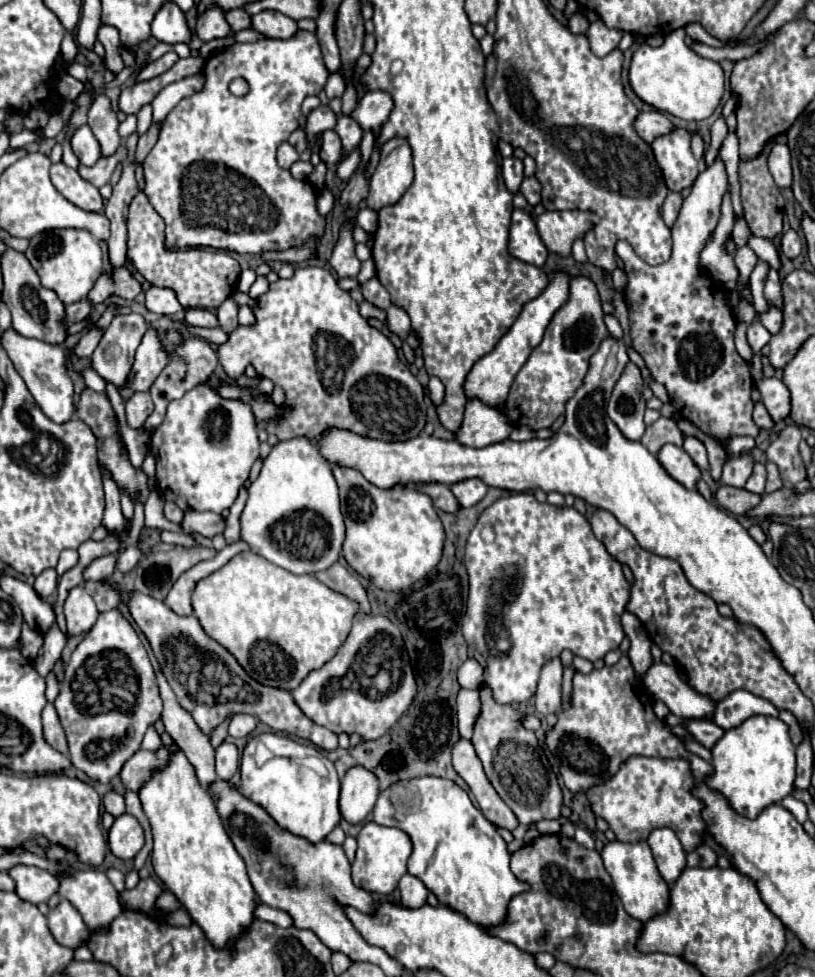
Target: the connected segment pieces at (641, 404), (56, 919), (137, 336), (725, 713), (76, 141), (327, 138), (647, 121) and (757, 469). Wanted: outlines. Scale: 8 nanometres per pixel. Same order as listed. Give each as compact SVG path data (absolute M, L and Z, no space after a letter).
M628 362L606 406L606 414L628 440L640 440L646 430L642 420L646 410L646 402L642 398L642 386L644 380L640 376L640 368Z
M62 900L48 914L48 924L56 942L66 948L78 948L88 938L88 926L84 924L80 912L68 900Z
M116 314L98 348L92 354L92 368L108 382L118 388L126 384L128 372L132 368L134 352L148 328L144 316L138 314Z
M736 690L716 704L714 724L718 724L724 730L730 730L740 726L746 718L758 714L778 718L778 708L760 696L754 696L746 690Z
M82 126L76 130L76 134L72 136L72 150L78 156L80 164L84 166L94 166L98 162L100 154L100 144L94 138L90 126Z
M326 130L326 132L322 134L320 158L322 158L326 164L338 164L338 162L344 158L340 136L338 136L334 130Z
M652 110L652 112L642 112L636 122L634 122L634 128L638 132L640 138L644 138L648 144L654 142L658 136L664 136L668 132L674 130L674 124L658 110Z
M756 464L754 466L754 472L750 476L750 480L744 484L744 488L752 494L764 494L764 484L766 484L766 468L764 464Z

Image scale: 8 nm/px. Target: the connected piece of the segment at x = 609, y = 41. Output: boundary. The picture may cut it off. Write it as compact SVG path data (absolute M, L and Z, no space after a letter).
M602 20L592 22L590 28L588 28L588 40L590 40L592 52L596 56L606 56L614 48L618 48L618 42L620 42L622 34L624 34L622 30L606 28L606 24L602 24Z

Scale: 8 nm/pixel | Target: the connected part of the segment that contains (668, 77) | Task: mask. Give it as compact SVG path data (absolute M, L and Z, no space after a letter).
M674 30L658 48L646 42L638 46L630 64L630 84L634 92L650 106L674 114L682 120L710 118L724 94L724 70L718 62L698 56L684 42L684 30Z

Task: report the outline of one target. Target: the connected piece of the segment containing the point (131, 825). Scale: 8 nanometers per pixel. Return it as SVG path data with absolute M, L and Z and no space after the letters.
M122 814L114 820L108 832L108 846L114 856L122 860L134 858L144 846L144 830L130 814Z

